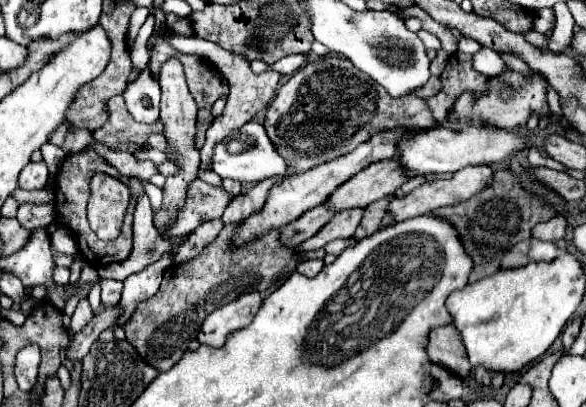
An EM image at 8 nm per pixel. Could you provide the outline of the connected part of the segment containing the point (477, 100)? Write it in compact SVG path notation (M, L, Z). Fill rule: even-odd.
M505 70L499 76L491 76L487 78L487 88L481 96L473 94L473 92L463 92L457 102L453 104L453 108L449 110L449 118L451 122L457 122L461 118L467 120L483 120L485 124L497 124L499 128L519 128L525 126L531 114L537 114L539 118L543 116L551 116L549 110L549 102L547 102L547 80L541 72L529 70L527 76Z

